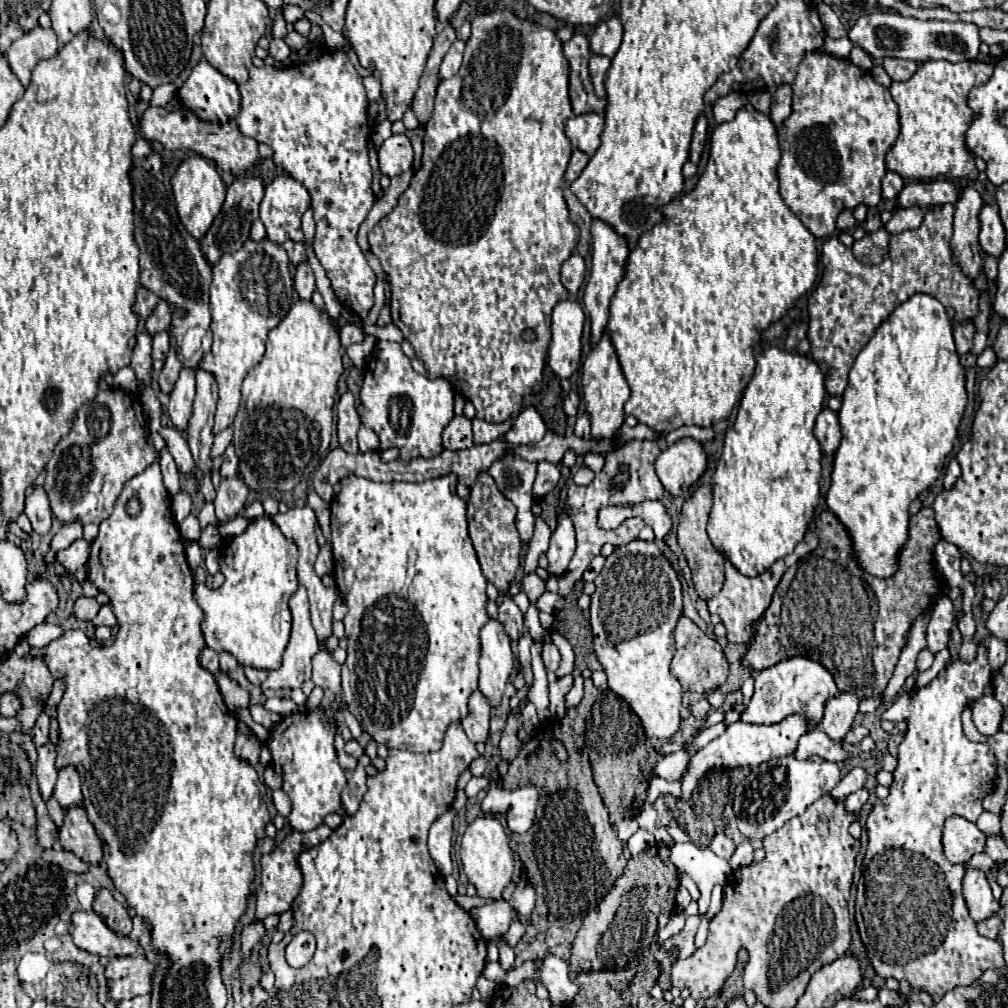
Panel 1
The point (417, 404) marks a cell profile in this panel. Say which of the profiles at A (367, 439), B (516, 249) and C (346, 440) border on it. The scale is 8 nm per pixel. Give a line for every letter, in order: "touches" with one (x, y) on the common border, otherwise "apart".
A: touches (373, 432)
B: touches (442, 378)
C: touches (359, 416)

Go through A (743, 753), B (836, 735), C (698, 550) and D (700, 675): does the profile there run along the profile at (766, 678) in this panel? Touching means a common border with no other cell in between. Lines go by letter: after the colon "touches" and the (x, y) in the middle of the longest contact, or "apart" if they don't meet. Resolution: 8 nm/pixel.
A: touches (779, 722)
B: touches (824, 707)
C: apart
D: apart

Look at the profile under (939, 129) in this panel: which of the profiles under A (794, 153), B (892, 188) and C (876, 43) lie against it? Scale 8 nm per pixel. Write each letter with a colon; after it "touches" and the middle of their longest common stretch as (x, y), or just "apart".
A: touches (899, 127)
B: touches (895, 172)
C: touches (947, 60)

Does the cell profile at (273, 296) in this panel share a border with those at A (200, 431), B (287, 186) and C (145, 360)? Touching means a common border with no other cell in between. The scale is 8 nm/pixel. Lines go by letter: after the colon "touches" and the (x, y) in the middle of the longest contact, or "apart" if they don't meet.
A: touches (218, 395)
B: touches (273, 242)
C: apart

